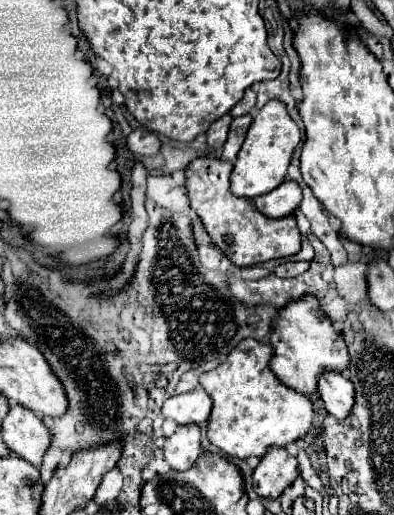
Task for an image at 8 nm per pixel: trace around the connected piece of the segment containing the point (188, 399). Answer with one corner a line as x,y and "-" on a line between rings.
202,387
186,395
174,395
162,407
162,415
168,419
174,419
178,425
204,423
208,421
210,411
212,411
212,399

